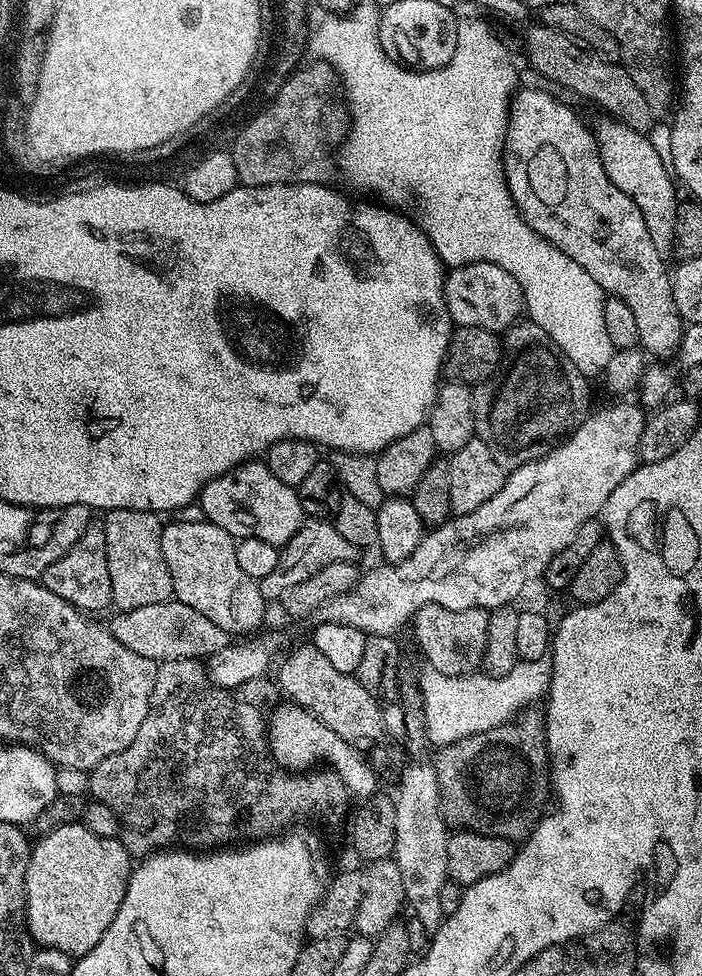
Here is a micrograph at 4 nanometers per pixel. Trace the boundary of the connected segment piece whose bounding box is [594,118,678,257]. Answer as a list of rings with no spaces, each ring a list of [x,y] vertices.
[[[600,118],[594,124],[596,145],[600,148],[600,157],[604,163],[606,174],[622,194],[626,194],[642,210],[642,218],[646,218],[646,230],[650,238],[654,238],[654,246],[658,254],[667,257],[672,252],[672,231],[676,221],[676,184],[660,157],[660,152],[648,141],[645,133],[626,126],[620,120]]]

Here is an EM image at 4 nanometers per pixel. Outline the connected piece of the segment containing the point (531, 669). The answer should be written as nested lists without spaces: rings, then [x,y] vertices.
[[[545,658],[543,660],[520,660],[517,662],[510,671],[504,676],[494,676],[491,674],[473,674],[470,676],[447,676],[446,674],[438,674],[438,670],[434,670],[430,667],[423,669],[424,673],[418,677],[418,683],[420,686],[420,697],[424,703],[424,731],[426,733],[426,740],[429,745],[436,744],[435,746],[443,746],[446,744],[453,744],[464,738],[470,738],[474,734],[482,734],[486,730],[494,730],[494,726],[502,726],[516,719],[521,712],[531,709],[532,704],[536,699],[543,697],[548,690],[548,684],[552,680],[552,662],[551,659]]]

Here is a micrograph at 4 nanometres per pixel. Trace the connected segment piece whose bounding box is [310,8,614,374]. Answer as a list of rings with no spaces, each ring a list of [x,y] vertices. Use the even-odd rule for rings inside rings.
[[[362,8],[359,10],[355,9],[351,14],[328,14],[323,17],[325,20],[321,22],[320,25],[313,27],[310,32],[310,52],[313,52],[313,57],[319,58],[323,63],[329,64],[332,69],[335,70],[337,77],[342,81],[342,96],[345,101],[350,105],[350,134],[345,136],[344,142],[342,145],[342,151],[338,156],[338,164],[342,169],[344,168],[344,176],[353,184],[356,188],[361,188],[364,192],[373,192],[376,196],[381,196],[383,203],[385,205],[391,206],[396,210],[408,210],[404,208],[416,208],[416,216],[414,215],[415,223],[421,225],[424,229],[424,233],[428,235],[428,240],[434,246],[434,250],[437,254],[440,255],[441,261],[445,265],[451,266],[452,268],[462,267],[464,264],[468,263],[493,263],[495,266],[500,266],[503,270],[506,270],[507,273],[511,275],[518,282],[521,287],[521,294],[524,296],[523,307],[526,309],[527,315],[530,317],[531,323],[537,324],[543,335],[548,336],[552,339],[552,343],[559,346],[561,352],[564,353],[566,358],[570,358],[570,362],[574,362],[574,366],[580,372],[585,374],[596,374],[603,373],[604,368],[607,366],[607,363],[610,362],[611,356],[613,354],[612,343],[610,338],[606,335],[606,322],[602,322],[602,306],[606,299],[606,293],[598,286],[598,282],[594,282],[594,278],[590,278],[586,274],[586,270],[582,270],[582,266],[578,266],[578,262],[574,262],[574,258],[566,258],[566,254],[562,254],[562,250],[558,250],[550,242],[546,242],[541,238],[534,229],[531,228],[528,224],[525,224],[520,219],[520,212],[516,209],[512,202],[512,195],[509,194],[506,190],[506,185],[504,183],[504,129],[506,127],[506,113],[509,108],[512,106],[512,97],[514,95],[514,87],[512,88],[512,60],[508,56],[504,56],[504,52],[500,48],[496,48],[496,36],[492,32],[488,32],[487,28],[482,24],[464,24],[464,22],[457,23],[456,25],[456,56],[450,58],[448,64],[441,66],[439,70],[402,70],[399,63],[393,62],[389,56],[384,54],[382,50],[382,42],[378,38],[378,12],[377,9],[372,8]]]

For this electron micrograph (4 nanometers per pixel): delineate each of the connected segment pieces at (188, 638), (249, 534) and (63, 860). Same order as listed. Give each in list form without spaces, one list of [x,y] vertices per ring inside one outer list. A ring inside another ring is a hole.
[[[175,598],[154,606],[138,606],[138,610],[117,611],[115,615],[112,621],[107,621],[108,631],[126,646],[126,650],[134,650],[134,654],[142,654],[142,658],[150,658],[153,662],[200,660],[218,654],[218,650],[230,643],[230,633],[222,630],[222,626]]]
[[[256,458],[214,478],[202,489],[198,502],[204,511],[204,518],[222,526],[222,530],[231,536],[241,540],[262,538],[262,542],[277,546],[286,545],[290,538],[294,538],[306,516],[304,507],[300,505],[299,491],[286,486],[286,482],[278,482],[278,478],[270,474],[267,463]]]
[[[83,823],[62,826],[53,832],[45,832],[40,841],[32,844],[32,853],[28,859],[26,870],[26,914],[28,915],[28,933],[41,948],[62,950],[73,958],[85,956],[106,934],[106,926],[114,922],[114,914],[118,914],[118,906],[122,906],[122,898],[126,894],[128,877],[134,867],[128,851],[119,839],[98,838],[98,834],[90,834]]]

